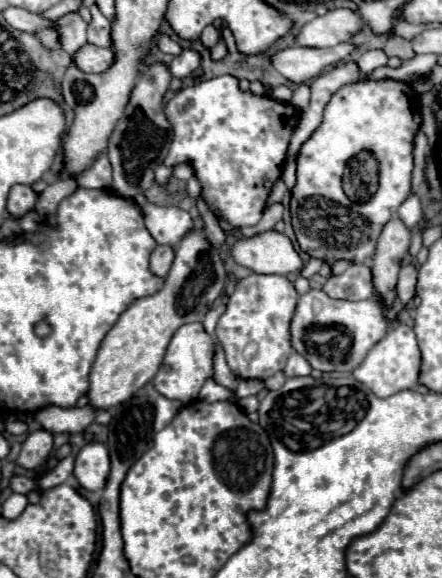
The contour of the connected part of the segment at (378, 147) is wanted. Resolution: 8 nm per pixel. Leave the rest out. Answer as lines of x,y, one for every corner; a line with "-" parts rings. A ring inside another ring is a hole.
367,80
367,82
355,82
355,84
347,84
343,86
337,94
333,94
331,102
325,106
325,118
323,118
323,124
319,126
319,130
313,134
311,140
307,140
297,156
297,184
295,188
291,190
291,222
293,222
293,230
295,230
295,236
297,236
297,242
299,246
313,258
321,258
329,264
345,258
345,260
351,260
351,262
367,262
367,258
373,256
373,250
375,250
375,240
379,236
379,232
383,230
383,226
389,222
389,218
397,212
397,208
407,200
409,196
409,190
411,190
411,172
413,172
413,138
421,126
421,110
419,110
419,104
417,104
417,92
413,90
411,84
407,82
399,82
399,80
-
359,150
367,150
369,154
375,156
377,160
377,166
379,166
379,188
377,188
377,194
367,200
367,202
351,202
345,192
343,192
343,184
341,184
341,178
343,178
343,170
347,166
347,162
351,158
355,158
359,154

